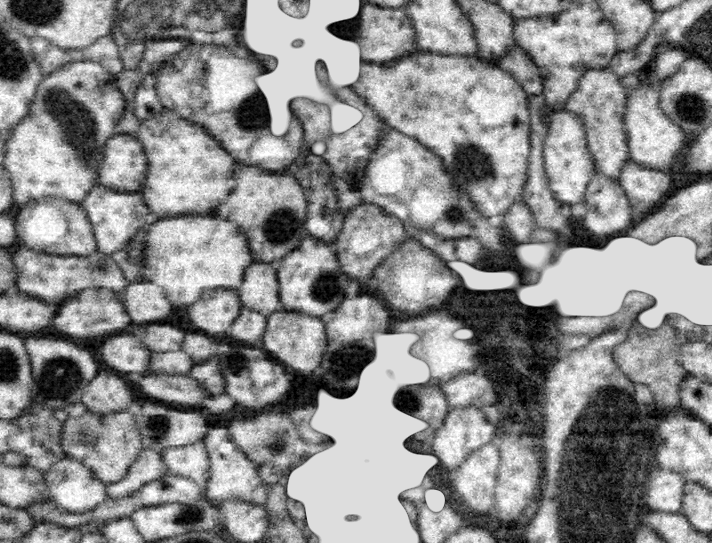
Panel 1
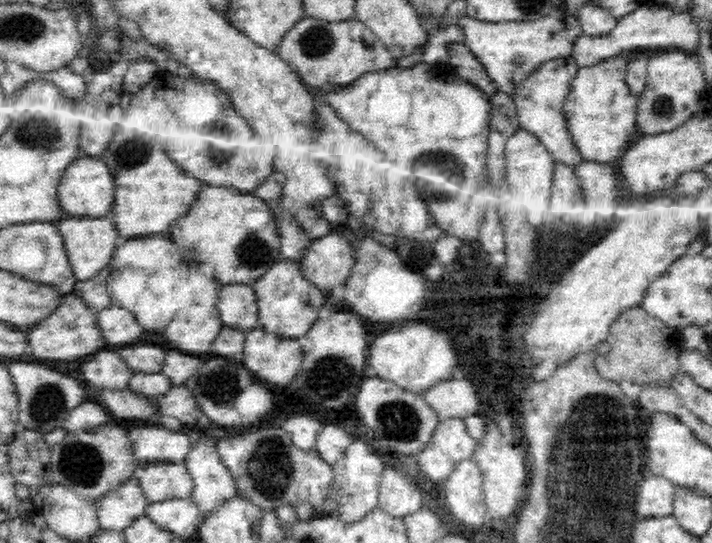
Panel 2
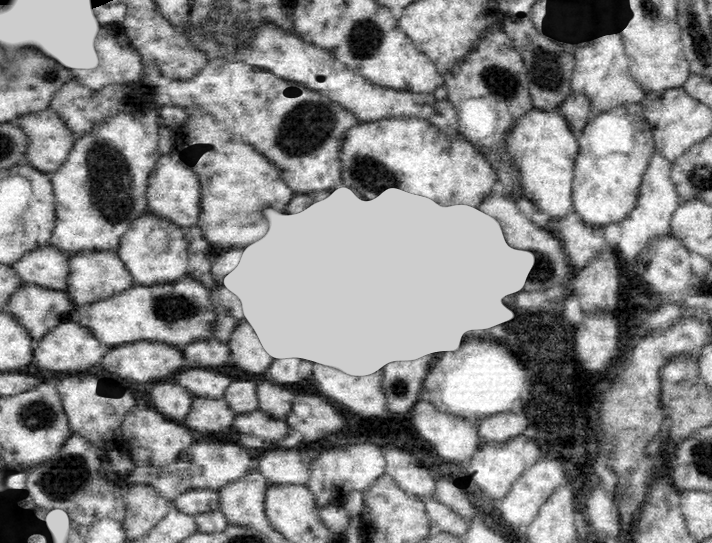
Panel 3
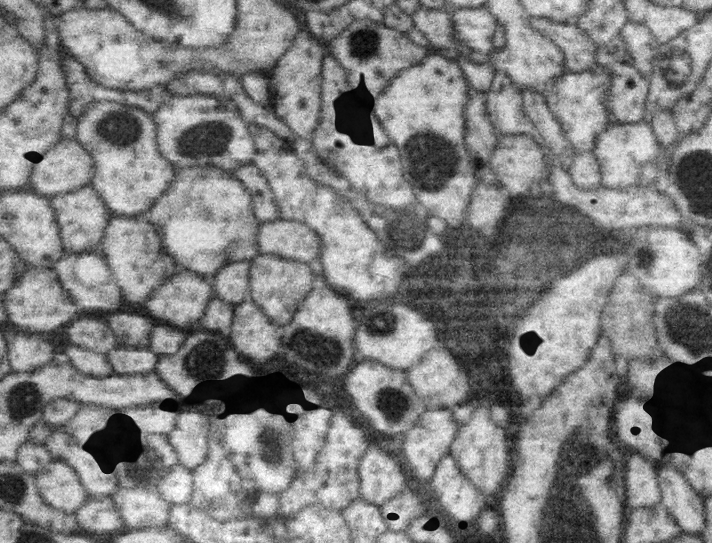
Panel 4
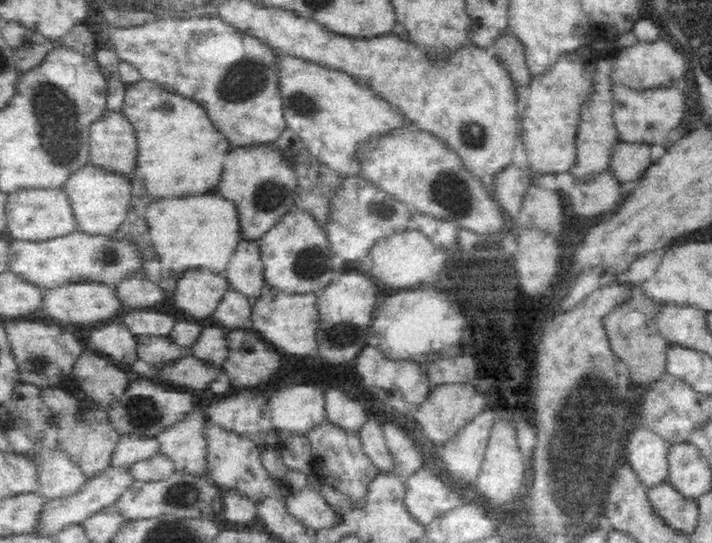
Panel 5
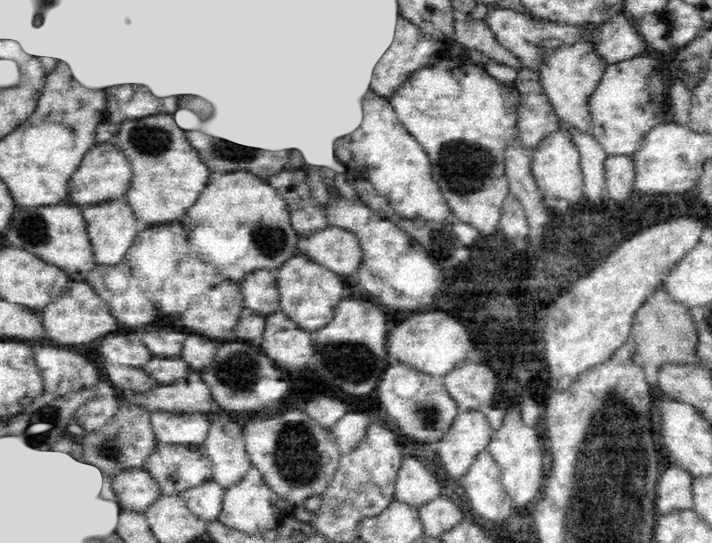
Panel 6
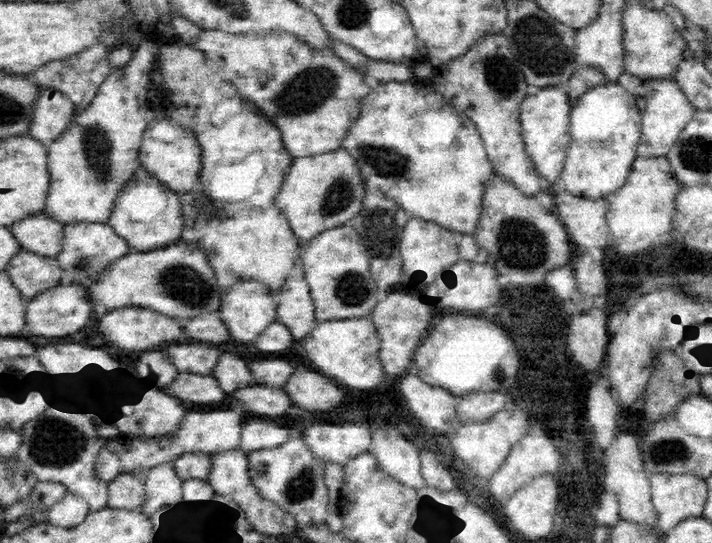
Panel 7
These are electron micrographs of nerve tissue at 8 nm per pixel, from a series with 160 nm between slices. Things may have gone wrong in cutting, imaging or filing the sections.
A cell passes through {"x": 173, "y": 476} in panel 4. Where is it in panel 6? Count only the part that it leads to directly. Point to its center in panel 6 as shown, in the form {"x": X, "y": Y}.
{"x": 205, "y": 500}

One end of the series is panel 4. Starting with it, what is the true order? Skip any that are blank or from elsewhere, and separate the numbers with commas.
4, 6, 2, 1, 5, 3, 7

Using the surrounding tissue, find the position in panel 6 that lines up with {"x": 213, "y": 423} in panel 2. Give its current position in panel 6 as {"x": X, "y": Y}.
{"x": 243, "y": 410}

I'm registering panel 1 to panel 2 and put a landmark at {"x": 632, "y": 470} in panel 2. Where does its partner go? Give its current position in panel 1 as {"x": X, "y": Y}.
{"x": 636, "y": 465}

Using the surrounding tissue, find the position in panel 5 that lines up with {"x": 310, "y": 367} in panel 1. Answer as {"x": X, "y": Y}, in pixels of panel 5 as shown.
{"x": 286, "y": 345}

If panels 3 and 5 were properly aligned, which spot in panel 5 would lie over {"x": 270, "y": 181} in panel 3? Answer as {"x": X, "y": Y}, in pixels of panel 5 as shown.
{"x": 225, "y": 128}

